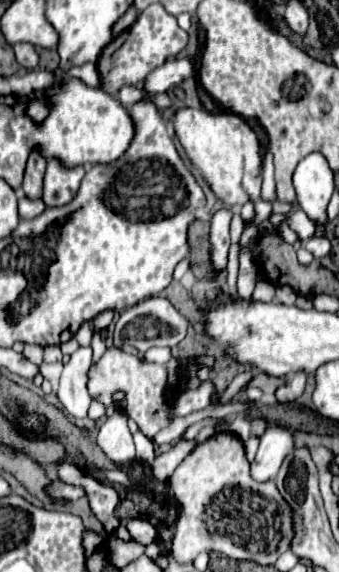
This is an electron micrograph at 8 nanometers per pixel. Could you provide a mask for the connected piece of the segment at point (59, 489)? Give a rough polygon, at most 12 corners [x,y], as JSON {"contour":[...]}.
{"contour":[[48,469],[52,485],[48,493],[56,499],[76,501],[86,491],[60,483],[54,469]]}

